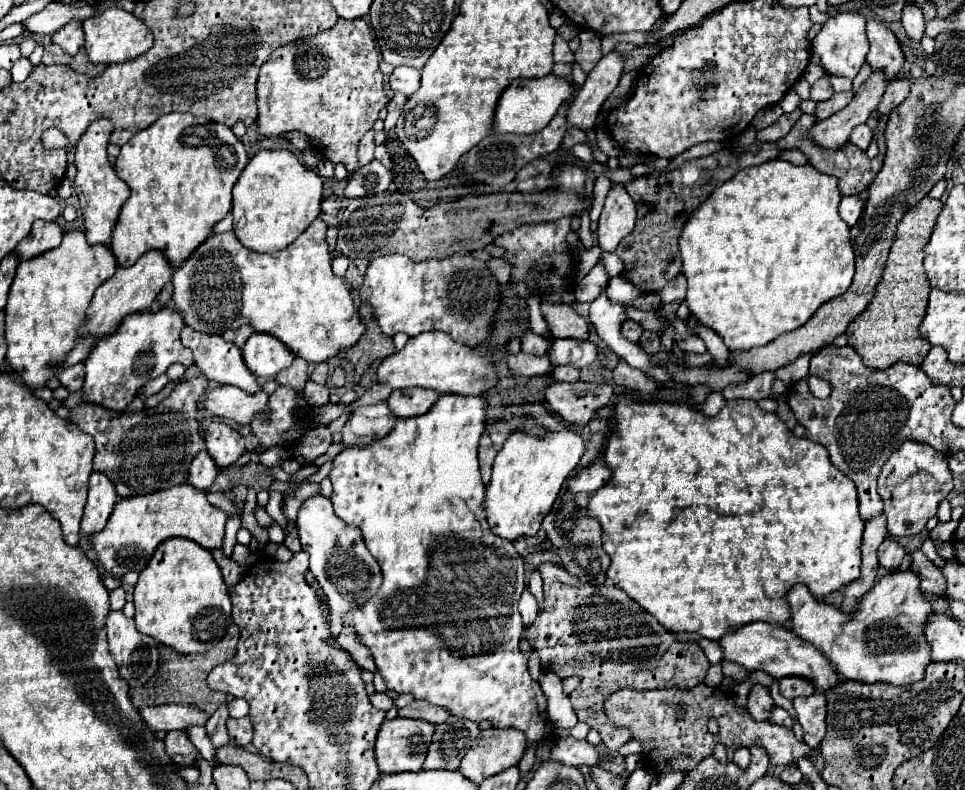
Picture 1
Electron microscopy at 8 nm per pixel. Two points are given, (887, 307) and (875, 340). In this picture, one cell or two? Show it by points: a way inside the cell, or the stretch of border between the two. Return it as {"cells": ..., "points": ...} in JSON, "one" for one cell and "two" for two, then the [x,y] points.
{"cells":"one","points":[[882,323]]}

